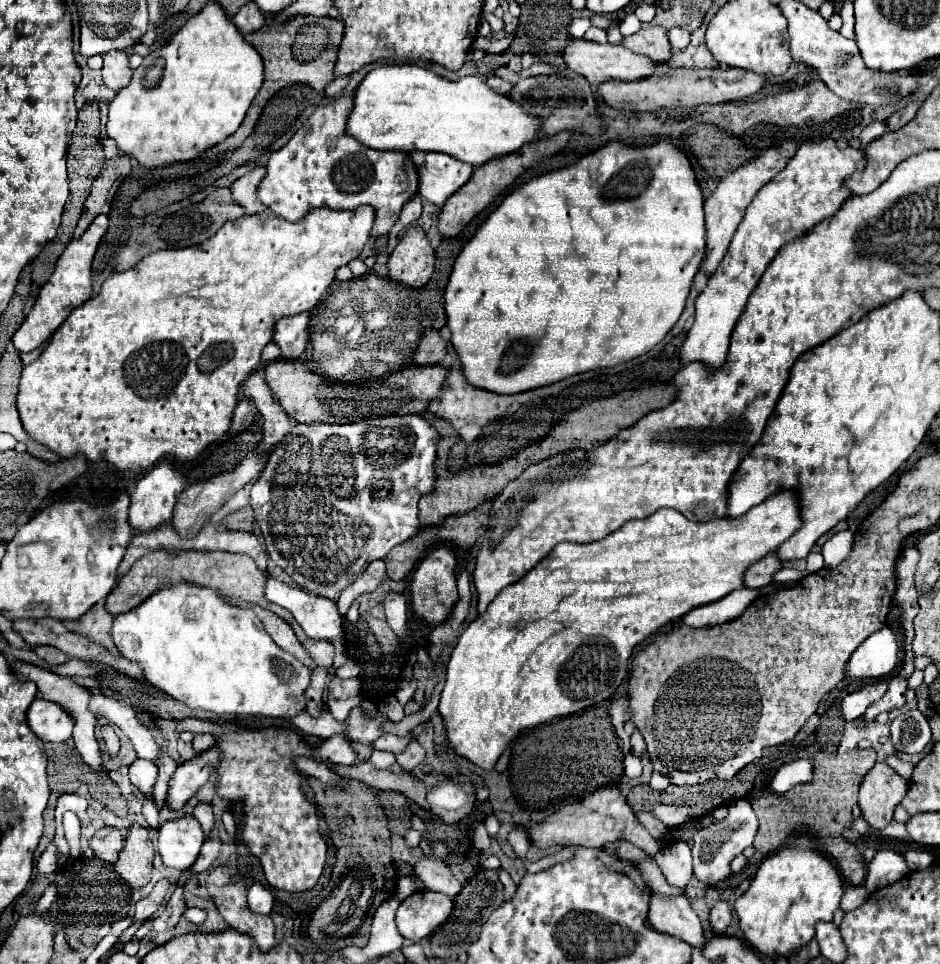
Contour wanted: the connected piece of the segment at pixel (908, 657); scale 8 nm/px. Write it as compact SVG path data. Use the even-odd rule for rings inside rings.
M914 586L898 588L892 602L902 608L902 614L900 614L900 622L902 622L902 628L904 628L904 660L902 662L912 664L914 662L914 654L912 654L912 638L914 638L912 620L918 614L918 592L916 592Z

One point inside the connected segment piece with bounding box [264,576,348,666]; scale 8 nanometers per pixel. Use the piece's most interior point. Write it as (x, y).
(318, 617)

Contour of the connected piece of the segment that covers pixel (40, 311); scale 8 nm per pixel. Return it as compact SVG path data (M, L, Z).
M100 214L88 228L88 232L84 232L84 236L80 236L78 240L72 240L66 250L62 252L62 256L56 262L56 268L50 276L50 280L40 288L40 294L36 298L34 308L30 310L28 318L24 320L24 324L16 330L12 344L16 346L18 352L32 352L36 348L40 348L42 344L46 344L52 334L56 332L56 328L68 318L68 314L84 304L90 296L92 296L92 258L96 254L98 242L104 236L108 228L108 218L104 214Z

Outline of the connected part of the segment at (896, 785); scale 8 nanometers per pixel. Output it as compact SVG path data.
M876 764L860 786L858 806L870 830L882 830L890 824L894 808L902 802L908 782L888 764Z

